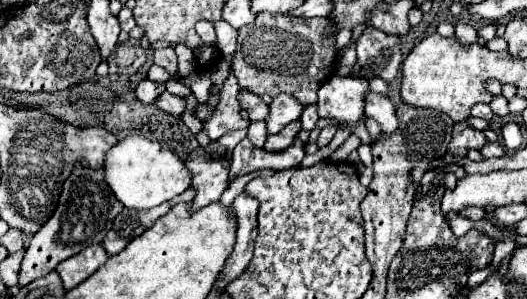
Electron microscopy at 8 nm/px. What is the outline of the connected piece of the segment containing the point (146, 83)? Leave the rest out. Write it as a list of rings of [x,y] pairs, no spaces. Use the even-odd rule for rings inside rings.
[[[142,79],[138,85],[136,85],[136,97],[142,101],[142,103],[154,103],[154,99],[166,89],[166,83],[156,83],[156,81],[150,81],[150,79]]]

